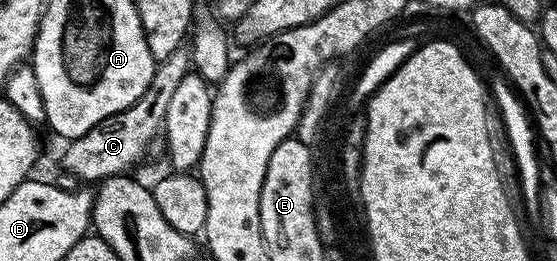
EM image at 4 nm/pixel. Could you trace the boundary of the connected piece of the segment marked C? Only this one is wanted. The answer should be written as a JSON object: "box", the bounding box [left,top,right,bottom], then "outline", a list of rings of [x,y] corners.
{"box":[62,49,192,181],"outline":[[[180,49],[169,53],[169,57],[165,57],[156,66],[155,76],[151,78],[151,84],[145,89],[143,96],[129,105],[129,109],[110,115],[108,119],[89,129],[89,133],[70,140],[64,146],[67,148],[63,151],[62,170],[75,175],[80,181],[102,181],[114,175],[128,174],[130,167],[146,153],[155,134],[160,134],[165,121],[165,109],[169,109],[169,100],[173,98],[181,77],[188,75],[192,67],[190,50]]]}

